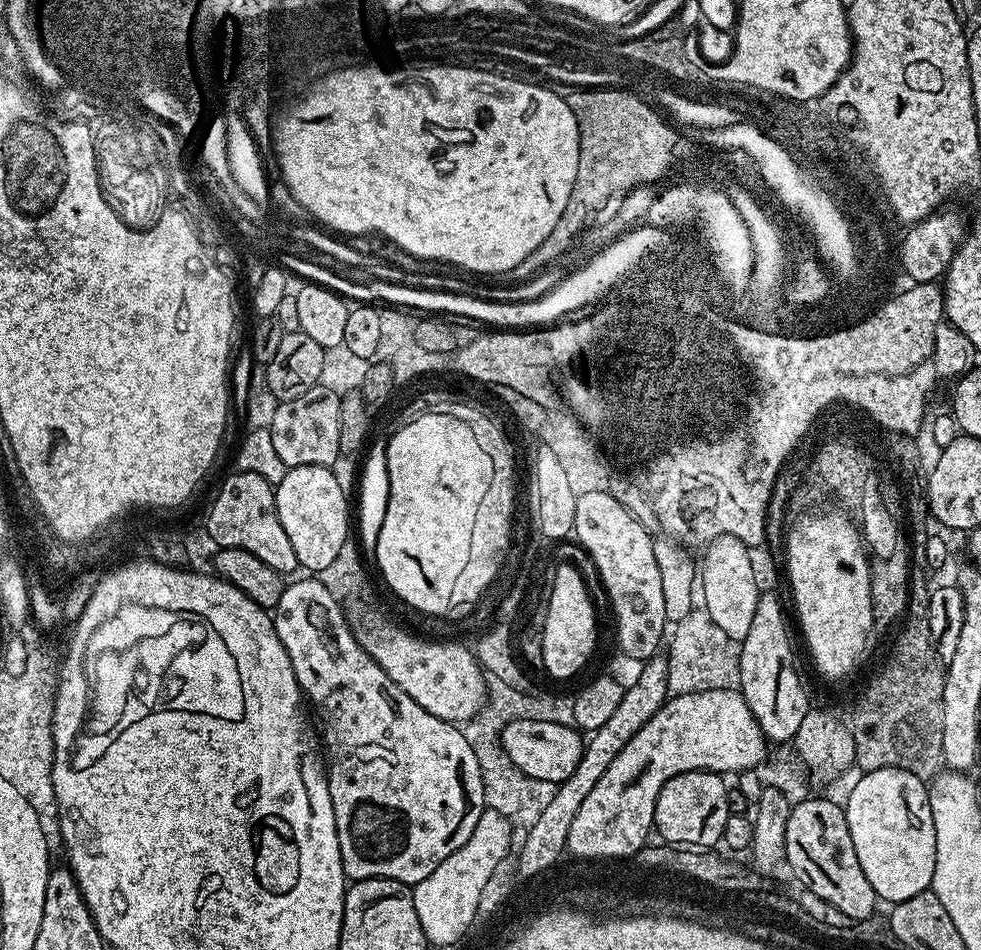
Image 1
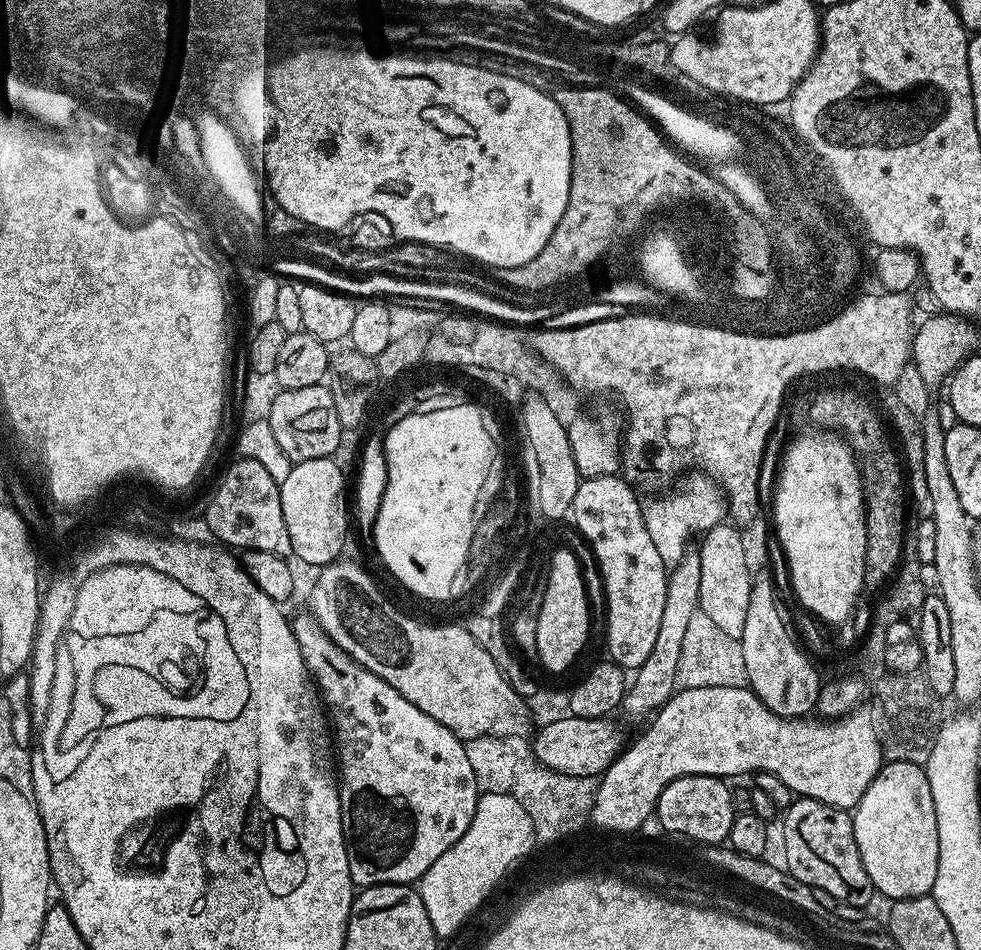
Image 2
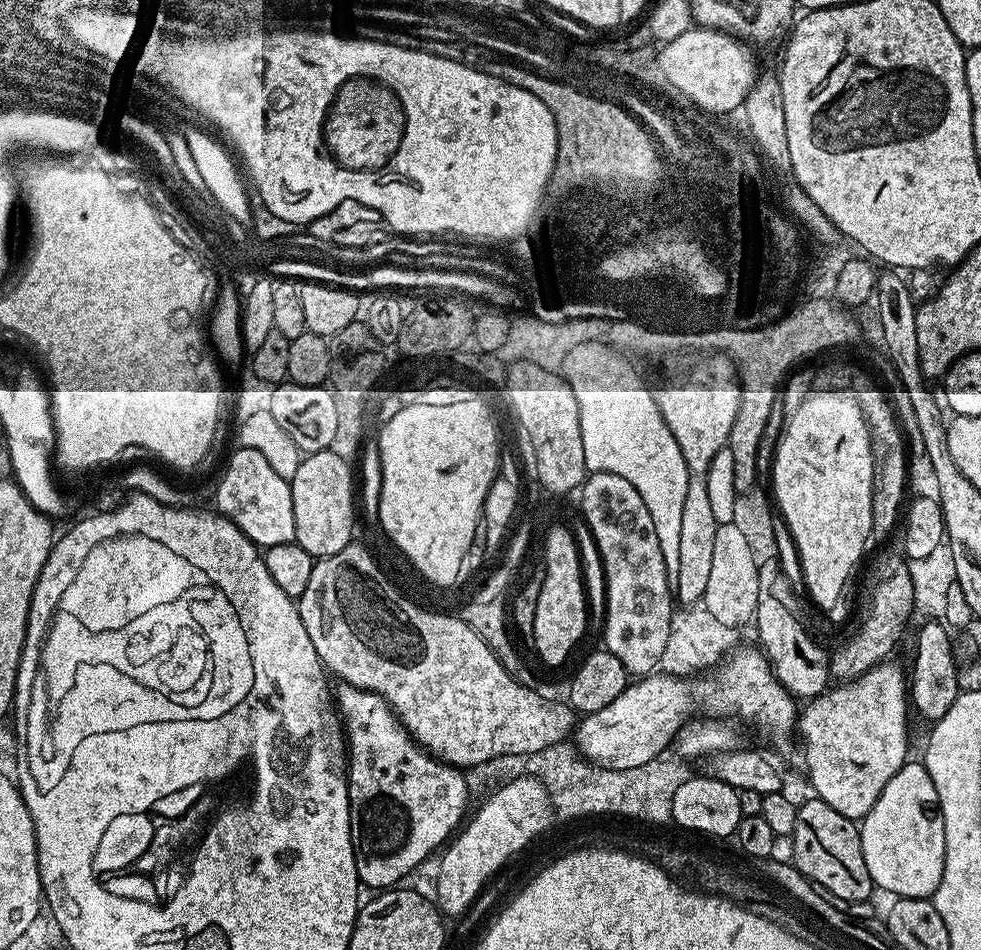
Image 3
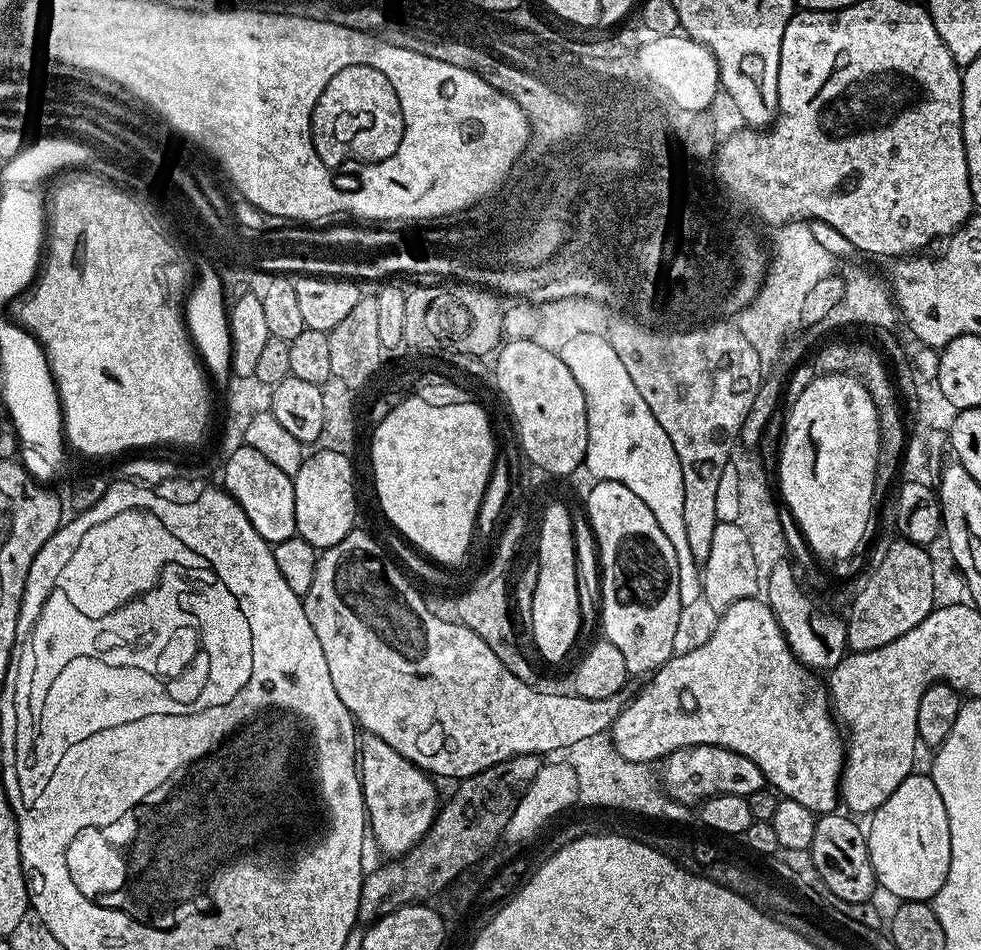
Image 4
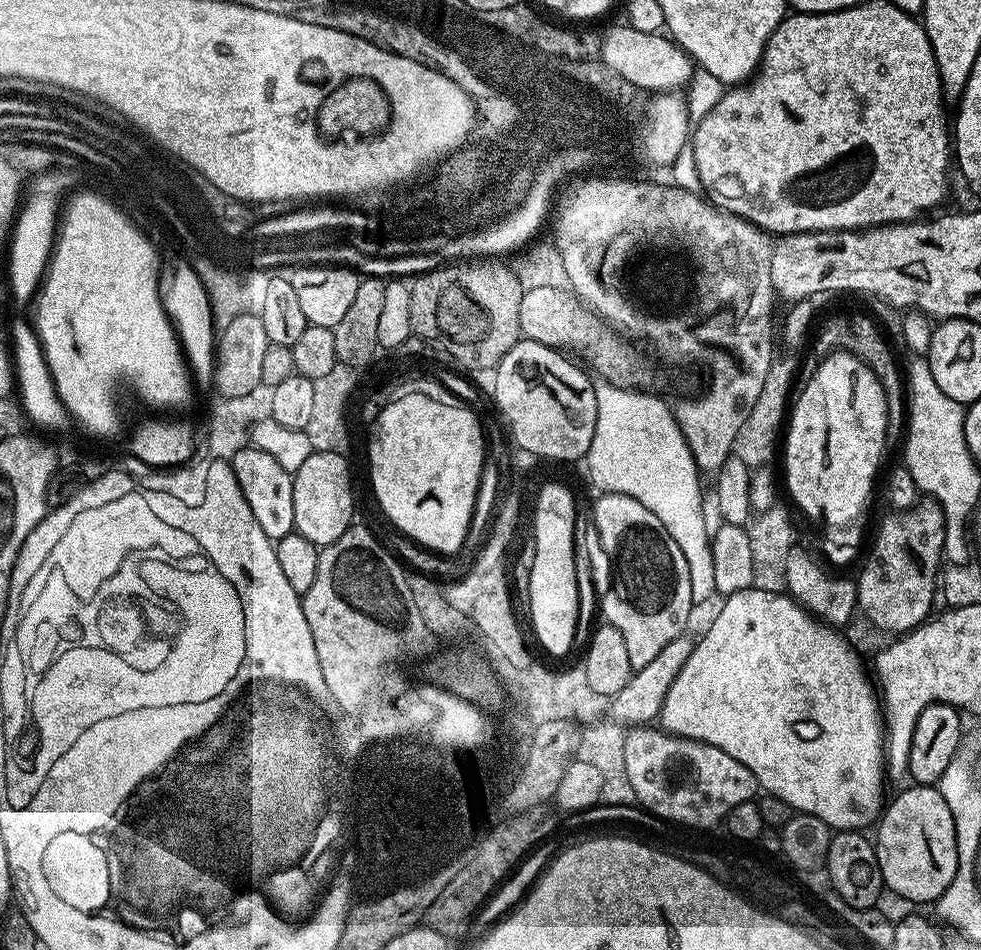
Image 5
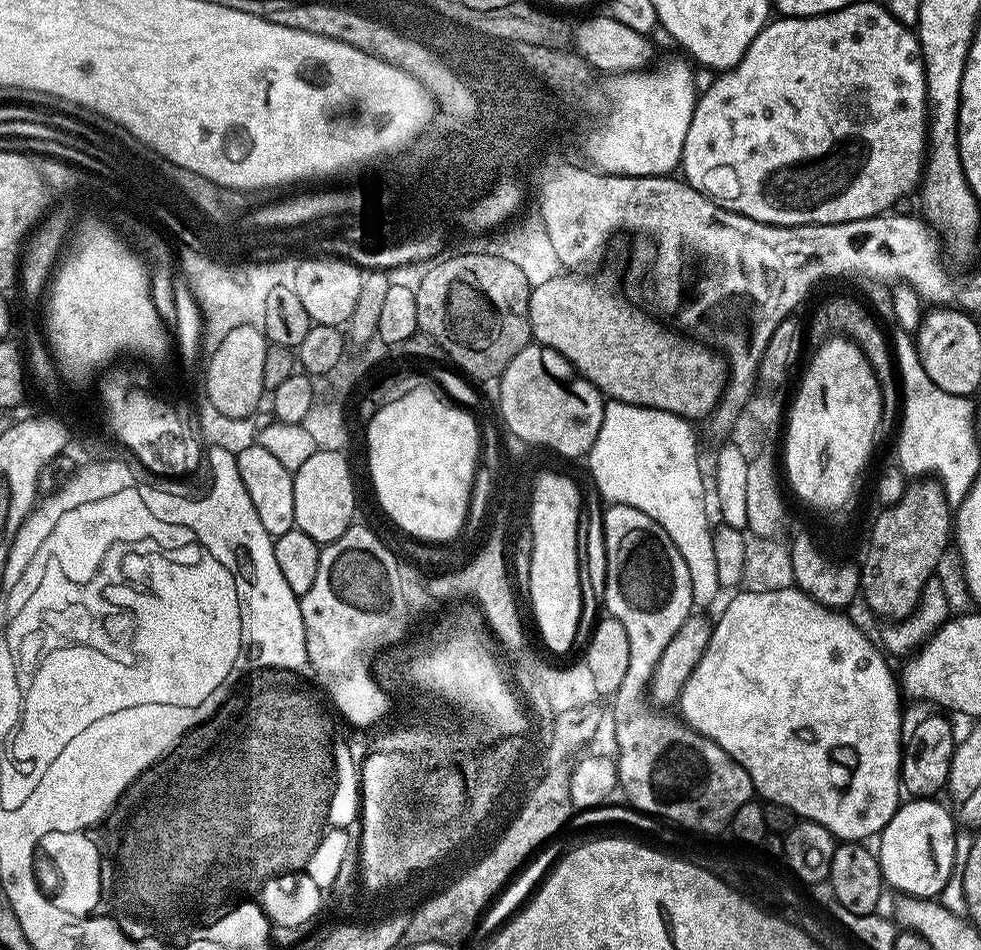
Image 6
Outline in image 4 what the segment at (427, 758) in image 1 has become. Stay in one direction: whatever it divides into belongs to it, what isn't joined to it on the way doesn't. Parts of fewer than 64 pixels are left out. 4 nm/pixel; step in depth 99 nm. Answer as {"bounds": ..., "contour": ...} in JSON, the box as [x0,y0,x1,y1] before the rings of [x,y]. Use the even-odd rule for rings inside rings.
{"bounds":[358,735,438,858],"contour":[[[361,735],[358,740],[358,771],[360,785],[364,791],[364,810],[366,824],[370,829],[370,836],[376,839],[376,844],[385,852],[385,857],[399,858],[410,851],[415,844],[424,837],[432,821],[436,819],[438,800],[436,804],[436,788],[433,777],[423,772],[418,765],[412,764],[402,754],[382,742],[382,738]]]}

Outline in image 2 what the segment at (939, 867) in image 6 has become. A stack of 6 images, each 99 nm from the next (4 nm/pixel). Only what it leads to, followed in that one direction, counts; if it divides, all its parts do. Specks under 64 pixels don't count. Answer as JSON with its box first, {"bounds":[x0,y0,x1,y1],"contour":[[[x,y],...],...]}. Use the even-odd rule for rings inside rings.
{"bounds":[851,760,938,900],"contour":[[[888,760],[851,813],[854,838],[875,891],[893,900],[927,896],[938,874],[938,822],[927,771],[914,762]]]}

